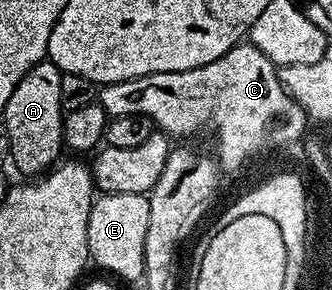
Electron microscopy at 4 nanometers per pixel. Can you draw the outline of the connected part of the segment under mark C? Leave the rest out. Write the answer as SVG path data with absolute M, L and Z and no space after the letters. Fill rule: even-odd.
M239 44L224 52L220 60L212 60L212 64L204 64L200 68L184 72L156 72L127 82L103 85L97 91L96 98L110 118L129 114L144 116L149 118L161 133L174 140L190 138L193 134L211 130L215 140L218 141L218 158L222 161L223 168L238 170L249 158L254 158L257 154L272 149L273 146L286 146L307 133L307 112L282 86L278 69L272 60L268 60L268 56L264 56L264 52L260 52L260 48Z

